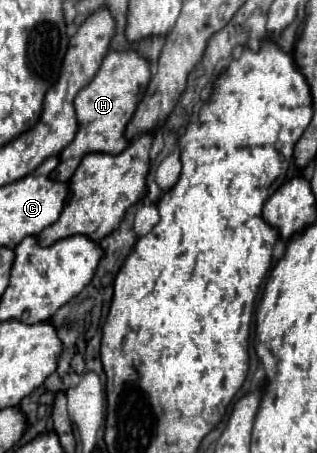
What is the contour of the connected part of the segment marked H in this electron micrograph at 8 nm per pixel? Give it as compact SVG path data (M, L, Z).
M134 50L126 52L108 52L100 64L100 70L96 72L94 80L78 92L74 100L76 108L76 120L78 120L78 132L76 138L60 152L58 166L50 174L52 180L68 182L72 174L76 172L82 158L90 152L104 152L104 154L120 154L128 140L124 136L126 124L130 122L140 98L146 92L146 86L150 82L150 64L142 56L138 56Z

